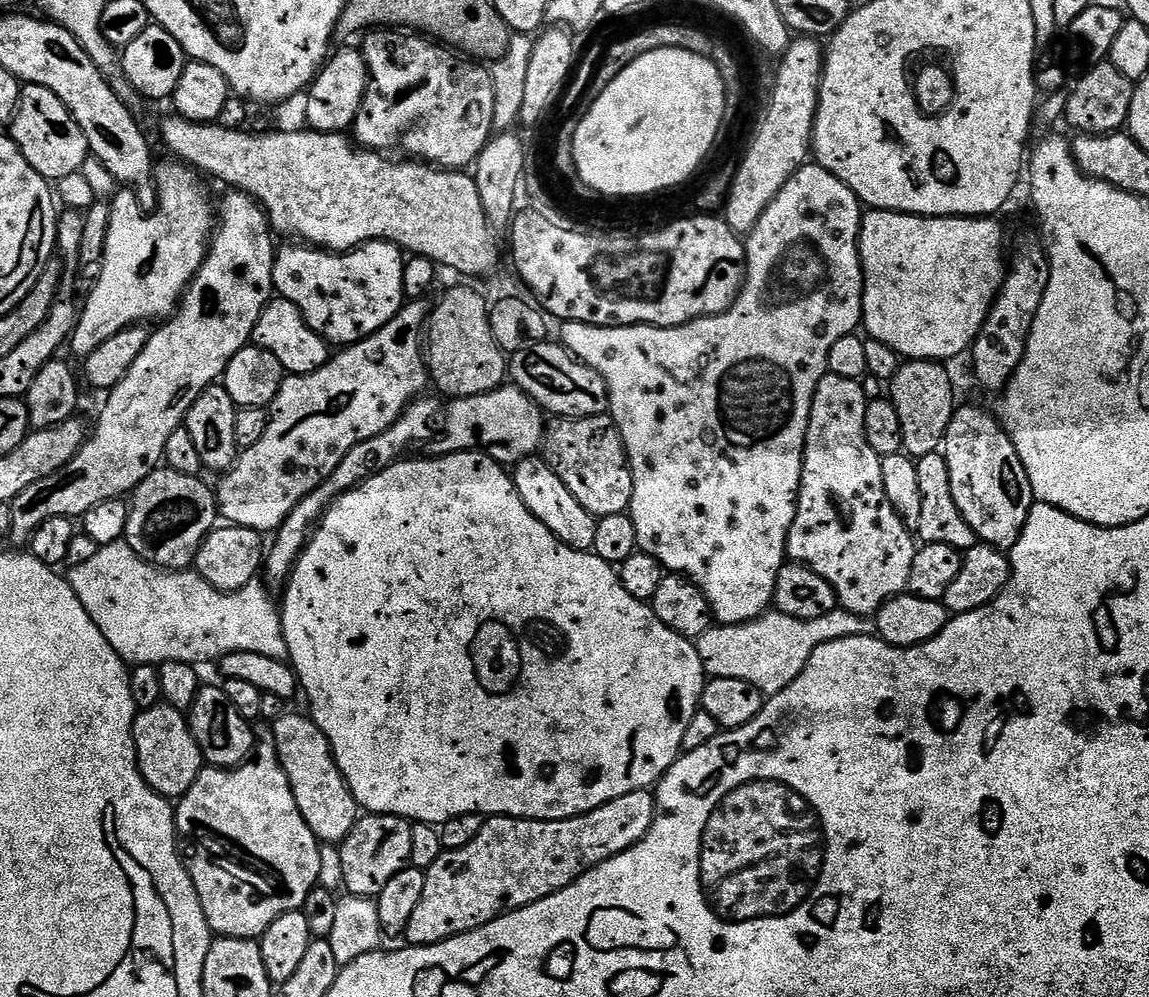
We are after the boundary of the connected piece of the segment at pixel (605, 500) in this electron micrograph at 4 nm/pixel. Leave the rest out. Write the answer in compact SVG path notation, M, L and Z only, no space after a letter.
M611 415L587 416L581 420L560 418L555 423L553 428L551 425L547 429L546 439L542 445L542 456L558 474L558 478L566 482L570 494L574 494L574 498L578 498L578 502L582 502L582 506L586 506L586 510L590 510L594 517L627 513L632 507L632 471L628 465L628 455L620 432Z

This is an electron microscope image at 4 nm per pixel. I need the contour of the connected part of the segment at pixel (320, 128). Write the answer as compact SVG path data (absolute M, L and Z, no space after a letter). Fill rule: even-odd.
M359 47L344 48L341 52L333 51L307 89L308 101L304 104L307 127L314 132L347 133L356 123L367 89L368 67L363 51Z

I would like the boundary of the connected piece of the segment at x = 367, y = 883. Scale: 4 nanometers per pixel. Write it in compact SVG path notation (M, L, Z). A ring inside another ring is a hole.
M375 814L361 815L356 821L354 830L346 839L340 841L338 851L340 851L340 876L344 879L347 895L350 896L371 896L373 898L380 895L382 890L386 890L386 882L394 878L403 868L410 864L410 834L412 824L402 816L378 816Z

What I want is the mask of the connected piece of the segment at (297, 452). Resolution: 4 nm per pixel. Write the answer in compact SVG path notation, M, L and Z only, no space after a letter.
M427 299L405 303L399 314L382 330L357 344L345 347L331 357L327 364L305 376L285 375L278 394L268 408L266 434L262 434L258 446L243 449L237 455L236 463L219 477L220 485L215 485L216 503L221 517L228 524L249 528L261 534L275 533L280 524L334 470L338 462L350 454L358 442L382 434L408 409L409 404L421 395L420 392L430 384L428 365L422 351L422 337L430 315Z

